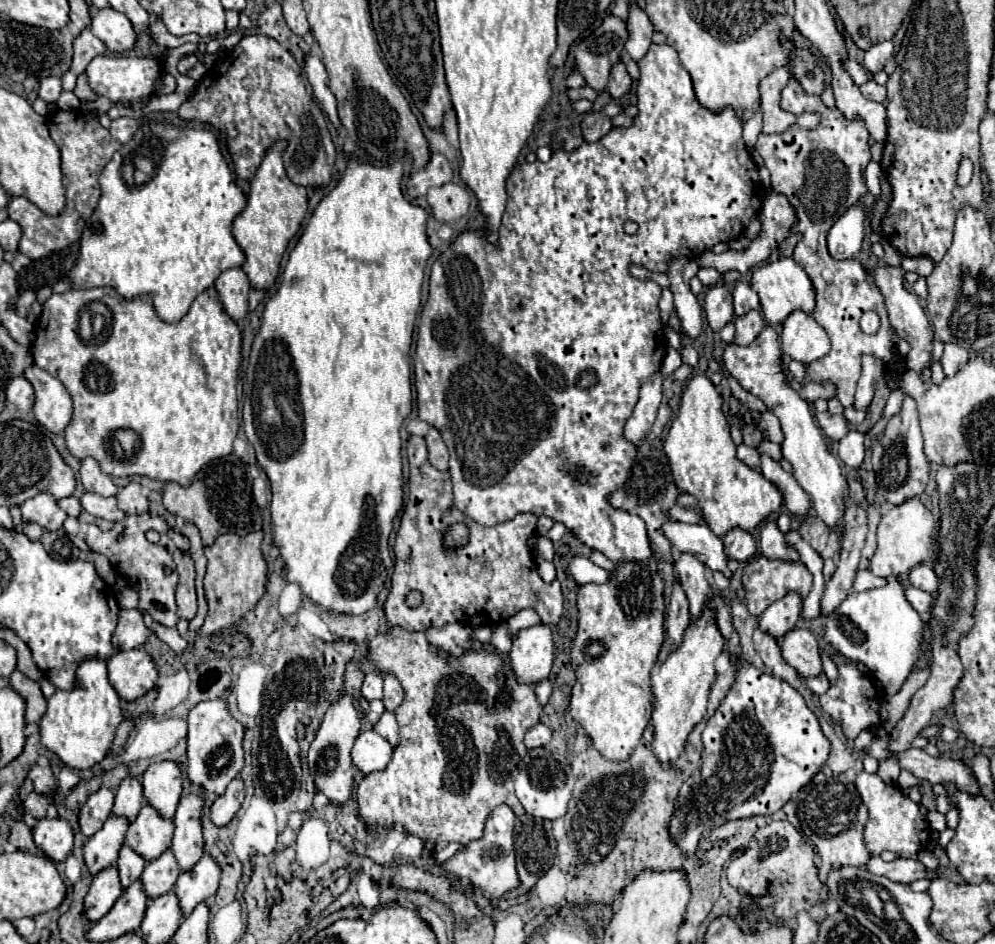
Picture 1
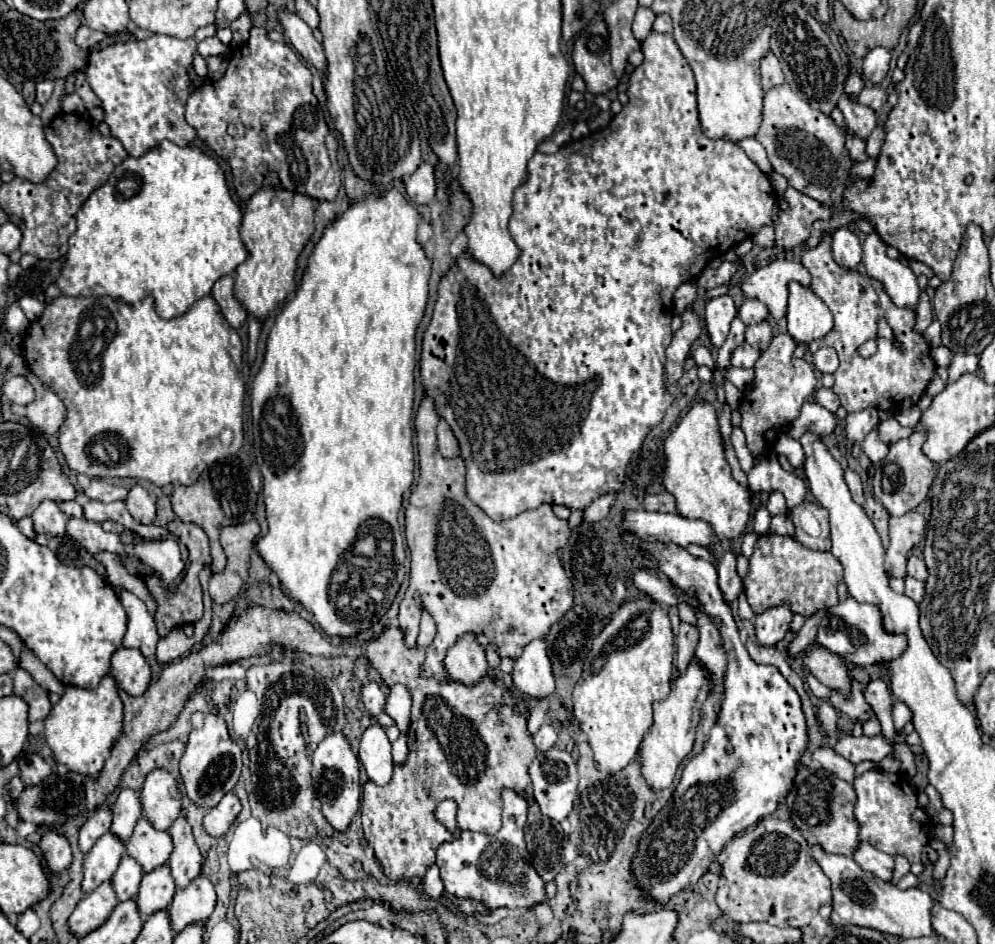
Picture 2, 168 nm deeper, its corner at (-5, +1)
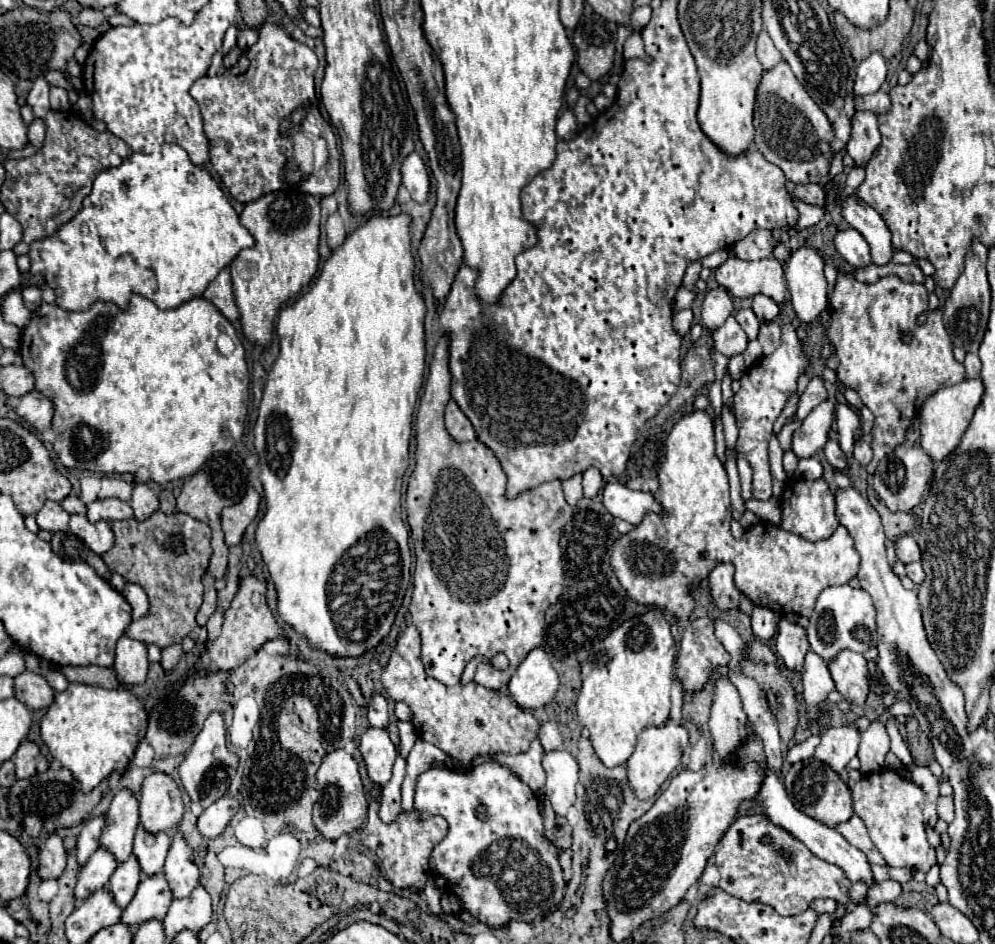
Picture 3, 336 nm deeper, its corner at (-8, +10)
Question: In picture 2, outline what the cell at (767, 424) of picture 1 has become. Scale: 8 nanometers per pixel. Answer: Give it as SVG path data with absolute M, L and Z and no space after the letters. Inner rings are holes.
M806 402L802 406L800 416L788 426L788 434L792 438L800 438L804 432L814 432L818 438L824 438L832 434L834 428L836 428L836 418L832 412L828 412L816 402Z

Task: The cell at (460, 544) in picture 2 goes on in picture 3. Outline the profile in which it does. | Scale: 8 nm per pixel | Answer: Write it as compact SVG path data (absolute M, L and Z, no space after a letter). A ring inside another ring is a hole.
M443 337L435 347L429 379L419 401L415 425L417 467L409 479L405 501L417 557L409 613L413 625L421 633L421 661L429 677L445 685L457 685L467 663L479 655L489 661L493 655L505 653L511 667L517 667L531 649L541 645L545 611L551 607L551 603L559 601L559 595L565 587L559 539L565 525L571 521L573 509L563 497L561 481L543 483L521 493L517 499L507 501L507 477L493 451L477 439L469 443L457 443L451 439L443 425L443 411L451 399L451 375L447 361L447 337Z

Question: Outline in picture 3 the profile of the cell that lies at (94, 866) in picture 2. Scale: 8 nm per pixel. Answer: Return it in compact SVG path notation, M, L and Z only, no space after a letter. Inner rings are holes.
M99 847L91 855L91 859L81 867L81 873L79 873L79 879L77 879L77 887L75 887L75 897L77 899L85 899L95 889L105 887L109 877L117 869L117 865L119 863L117 863L115 855L111 855L111 851L107 851L105 847Z

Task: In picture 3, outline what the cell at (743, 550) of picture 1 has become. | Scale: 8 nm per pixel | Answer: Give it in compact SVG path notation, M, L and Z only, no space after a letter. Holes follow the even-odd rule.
M719 563L709 573L709 589L719 609L737 609L741 591L735 587L733 581L735 567L731 563Z

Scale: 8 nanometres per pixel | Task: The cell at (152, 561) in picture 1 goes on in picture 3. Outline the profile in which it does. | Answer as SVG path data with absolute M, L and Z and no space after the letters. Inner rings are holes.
M71 515L69 529L79 539L83 539L89 545L89 549L97 555L103 555L105 551L109 551L113 547L113 531L107 521L91 523L85 515Z

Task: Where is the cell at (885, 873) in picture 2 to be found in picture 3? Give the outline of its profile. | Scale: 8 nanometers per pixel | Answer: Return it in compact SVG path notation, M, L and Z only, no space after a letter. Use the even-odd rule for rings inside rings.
M853 815L847 823L837 825L837 831L839 831L853 847L857 847L859 851L863 851L863 853L867 855L869 863L873 863L873 865L885 865L883 855L879 855L879 851L871 845L867 827L865 827L865 823L863 823L857 815Z

